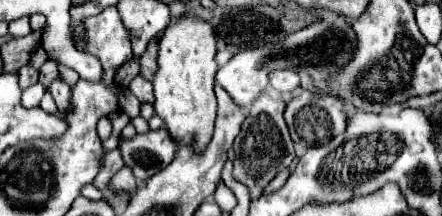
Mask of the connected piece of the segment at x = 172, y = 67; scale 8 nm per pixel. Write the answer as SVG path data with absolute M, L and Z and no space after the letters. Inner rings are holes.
M184 16L170 24L158 42L158 72L154 76L154 112L164 120L166 130L178 146L188 144L196 154L202 154L212 140L212 128L216 118L214 74L218 70L214 62L216 38L212 26L200 18Z

